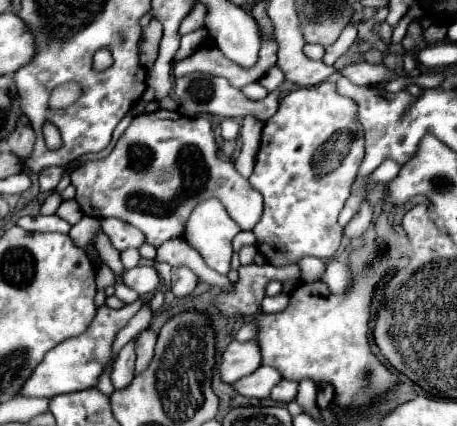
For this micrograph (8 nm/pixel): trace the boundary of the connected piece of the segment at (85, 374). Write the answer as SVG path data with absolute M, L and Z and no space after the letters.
M137 301L133 305L125 305L123 309L117 309L117 311L109 309L109 307L101 307L85 333L59 343L45 355L45 359L37 365L37 369L33 371L29 381L23 385L19 395L51 399L61 393L75 393L75 391L95 387L99 377L113 363L113 341L115 341L117 333L129 323L129 319L141 309L141 305L143 303Z

